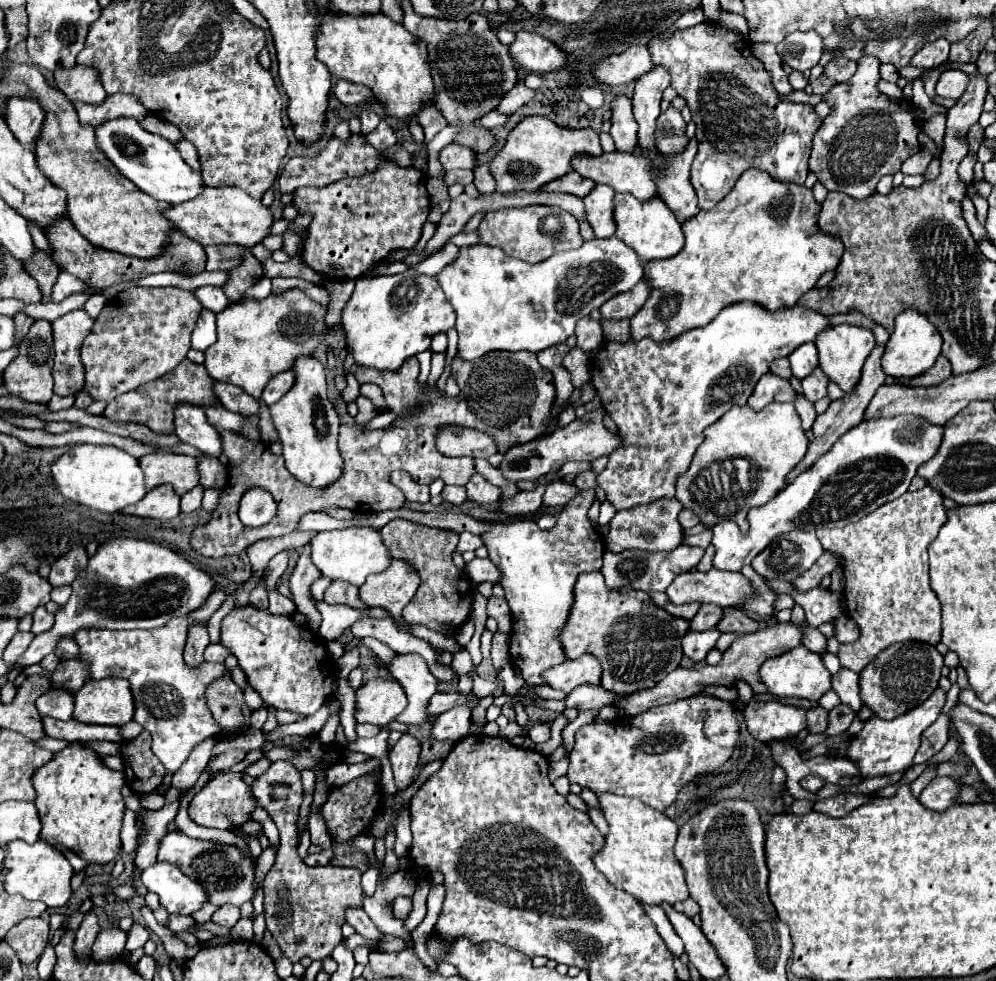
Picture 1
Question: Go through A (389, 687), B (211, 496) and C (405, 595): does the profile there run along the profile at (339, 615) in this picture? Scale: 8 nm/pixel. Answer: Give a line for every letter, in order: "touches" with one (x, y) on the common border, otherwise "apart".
A: apart
B: apart
C: touches (382, 607)

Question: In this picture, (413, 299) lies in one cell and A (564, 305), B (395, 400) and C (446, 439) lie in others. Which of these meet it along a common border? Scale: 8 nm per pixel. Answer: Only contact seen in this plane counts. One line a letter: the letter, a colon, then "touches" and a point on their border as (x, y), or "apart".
A: touches (447, 299)
B: touches (386, 369)
C: apart

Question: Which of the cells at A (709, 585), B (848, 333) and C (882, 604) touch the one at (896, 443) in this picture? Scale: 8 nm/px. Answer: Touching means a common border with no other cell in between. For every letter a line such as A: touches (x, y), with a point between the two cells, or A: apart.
A: touches (726, 570)
B: apart
C: touches (864, 516)

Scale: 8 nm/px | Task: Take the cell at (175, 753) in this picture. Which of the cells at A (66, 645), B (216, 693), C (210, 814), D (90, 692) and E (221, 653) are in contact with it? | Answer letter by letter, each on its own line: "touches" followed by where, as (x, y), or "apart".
A: touches (77, 646)
B: touches (207, 703)
C: apart
D: touches (126, 681)
E: touches (213, 662)

